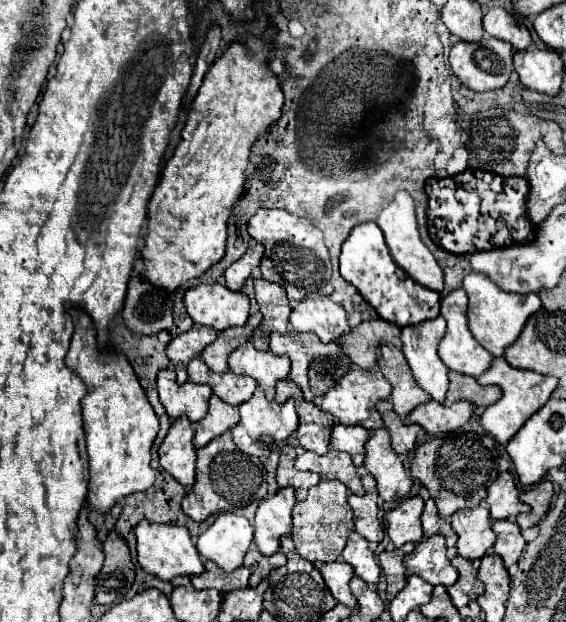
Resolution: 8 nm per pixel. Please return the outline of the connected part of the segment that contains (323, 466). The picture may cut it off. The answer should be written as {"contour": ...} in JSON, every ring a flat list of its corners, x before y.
{"contour":[[331,450,325,456,319,456,315,452,303,452,295,460,297,470,309,470,321,474,321,478,335,478,341,480,353,494,365,494,365,488,361,484,361,476,357,474,357,468,347,452]]}

